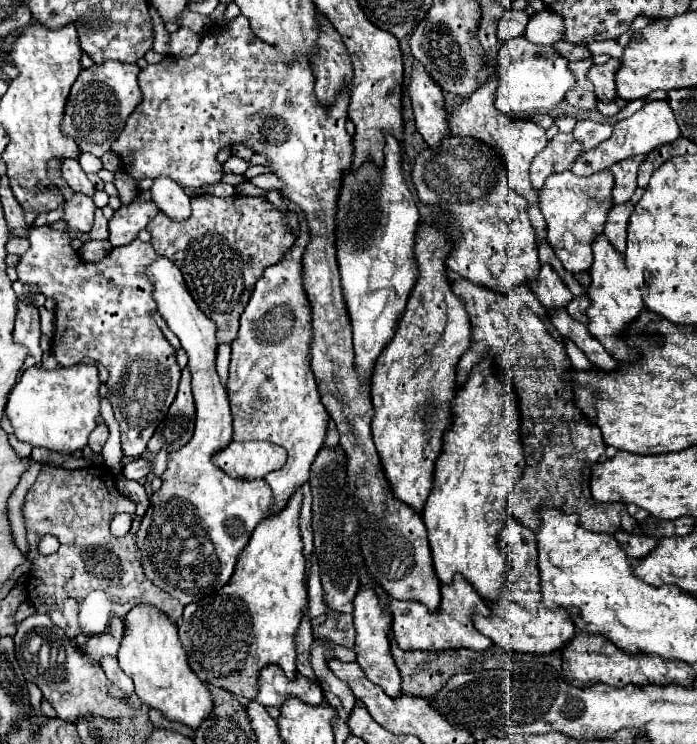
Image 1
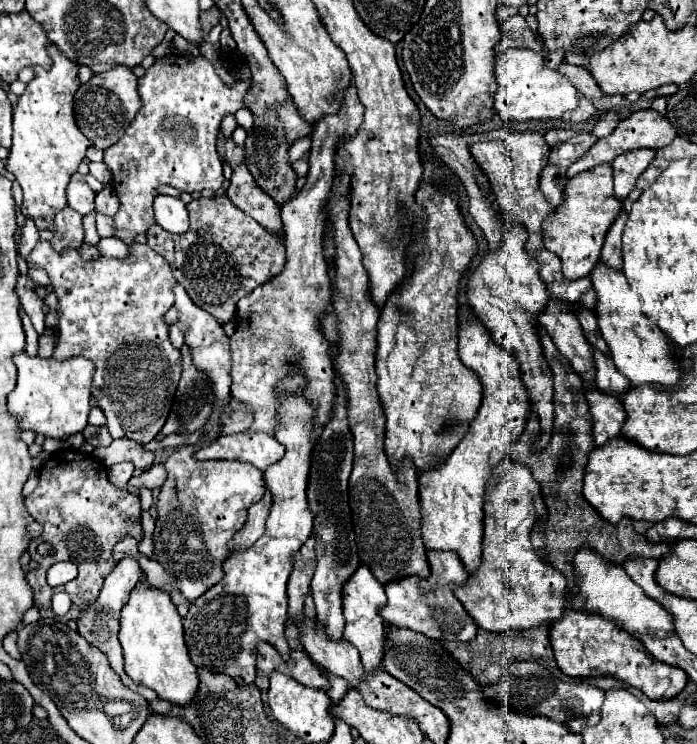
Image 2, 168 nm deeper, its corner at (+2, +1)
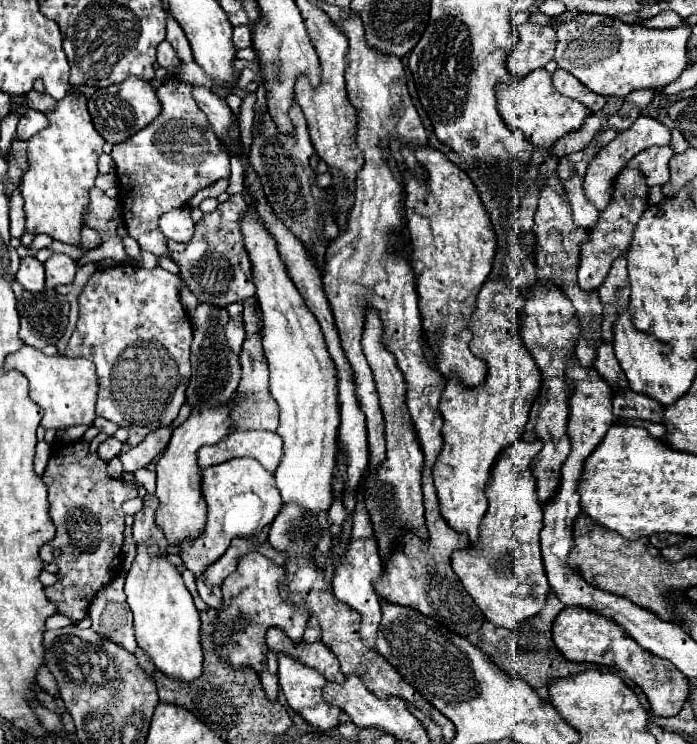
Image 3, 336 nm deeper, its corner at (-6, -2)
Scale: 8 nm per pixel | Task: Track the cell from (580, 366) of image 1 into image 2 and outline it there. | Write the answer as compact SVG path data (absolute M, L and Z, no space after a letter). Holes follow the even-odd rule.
M588 382L586 400L590 404L590 414L594 422L592 430L594 430L596 444L604 446L610 440L618 438L620 424L624 422L624 408L620 408L620 398L608 396L600 392L594 382Z

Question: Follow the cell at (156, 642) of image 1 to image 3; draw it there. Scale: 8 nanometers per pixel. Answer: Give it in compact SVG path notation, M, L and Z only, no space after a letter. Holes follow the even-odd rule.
M150 539L138 545L134 563L126 575L124 593L134 613L134 633L138 645L148 653L152 663L166 675L180 677L190 683L202 675L202 645L200 645L200 613L186 589L180 571L168 561L168 555Z

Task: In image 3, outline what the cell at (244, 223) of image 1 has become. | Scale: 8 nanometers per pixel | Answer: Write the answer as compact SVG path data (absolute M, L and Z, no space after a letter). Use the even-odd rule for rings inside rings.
M230 195L228 201L220 203L212 213L204 215L196 223L196 233L188 243L170 243L168 249L174 263L180 267L180 275L198 301L212 303L216 307L226 307L246 297L254 297L256 287L252 283L250 259L242 245L240 219L246 213L244 195Z

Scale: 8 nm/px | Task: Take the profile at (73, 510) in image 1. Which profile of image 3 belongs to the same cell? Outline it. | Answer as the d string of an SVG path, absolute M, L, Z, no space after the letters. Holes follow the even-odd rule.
M78 439L72 443L54 443L42 481L48 487L50 517L56 525L56 537L42 547L42 559L60 567L60 581L46 587L46 595L56 603L58 613L80 621L96 597L96 593L112 581L116 575L116 547L124 541L124 511L122 503L138 495L138 491L126 485L122 479L112 479L106 473L106 463L98 453L90 453L90 443ZM52 549L60 549L58 557L52 557Z

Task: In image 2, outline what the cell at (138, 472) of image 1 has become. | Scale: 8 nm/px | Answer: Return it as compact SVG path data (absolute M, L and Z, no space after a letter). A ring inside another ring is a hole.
M126 438L115 439L108 447L95 448L94 458L106 467L128 461L140 470L148 470L154 464L152 452L146 452L140 444Z

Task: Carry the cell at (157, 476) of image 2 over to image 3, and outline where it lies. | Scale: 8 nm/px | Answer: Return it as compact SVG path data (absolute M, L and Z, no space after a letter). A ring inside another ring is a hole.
M146 493L144 495L144 507L134 515L134 525L132 525L132 533L134 533L134 541L142 543L146 539L154 539L160 547L160 551L168 549L168 543L164 539L164 533L160 533L160 529L156 527L154 521L154 513L158 509L158 499L156 495Z

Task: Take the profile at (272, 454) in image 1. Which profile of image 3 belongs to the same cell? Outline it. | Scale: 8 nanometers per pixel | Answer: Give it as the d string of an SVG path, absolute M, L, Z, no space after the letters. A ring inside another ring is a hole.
M234 431L214 445L204 445L198 453L198 465L212 467L234 457L252 457L274 473L282 459L282 439L268 431Z

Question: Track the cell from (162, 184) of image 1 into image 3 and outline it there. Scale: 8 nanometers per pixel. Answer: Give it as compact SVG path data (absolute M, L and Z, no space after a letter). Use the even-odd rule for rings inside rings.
M180 207L160 217L160 229L170 241L188 243L194 235L194 221L190 219L190 207Z

